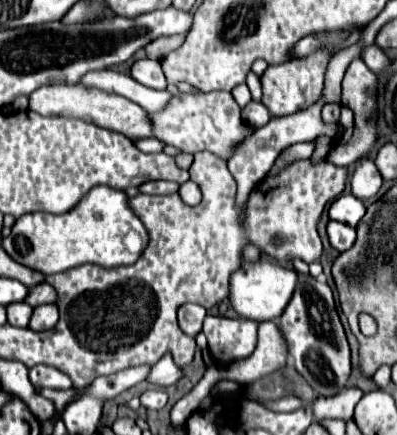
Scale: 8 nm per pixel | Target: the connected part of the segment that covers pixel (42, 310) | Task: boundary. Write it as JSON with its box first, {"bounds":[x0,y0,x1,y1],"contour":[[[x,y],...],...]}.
{"bounds":[29,305,59,331],"contour":[[[39,305],[33,309],[33,317],[31,317],[29,327],[33,331],[45,331],[45,329],[55,327],[57,319],[59,319],[57,305]]]}

